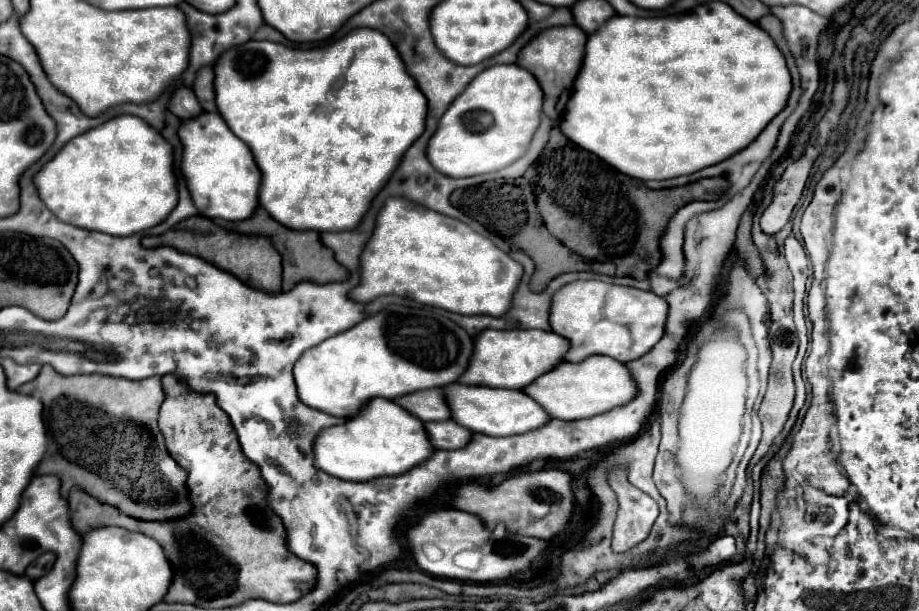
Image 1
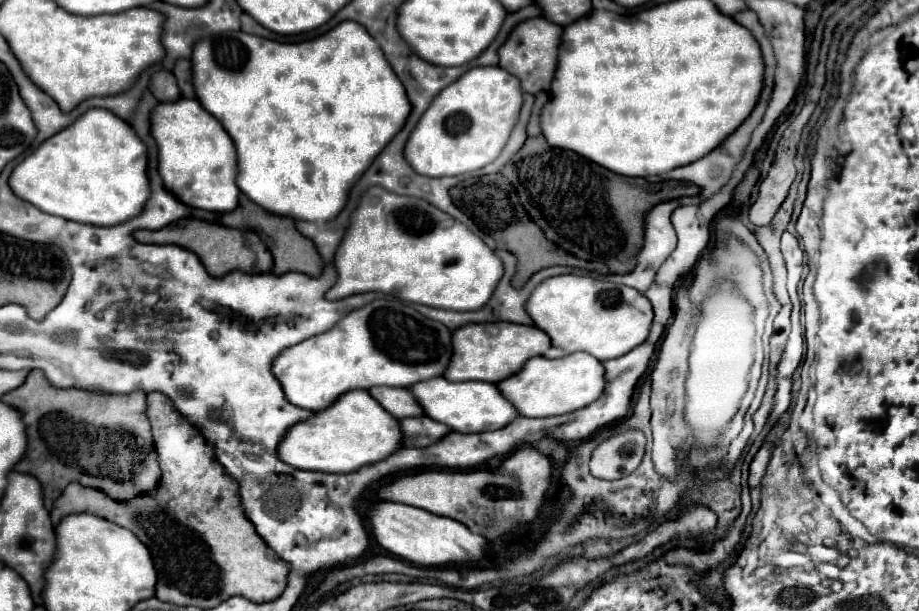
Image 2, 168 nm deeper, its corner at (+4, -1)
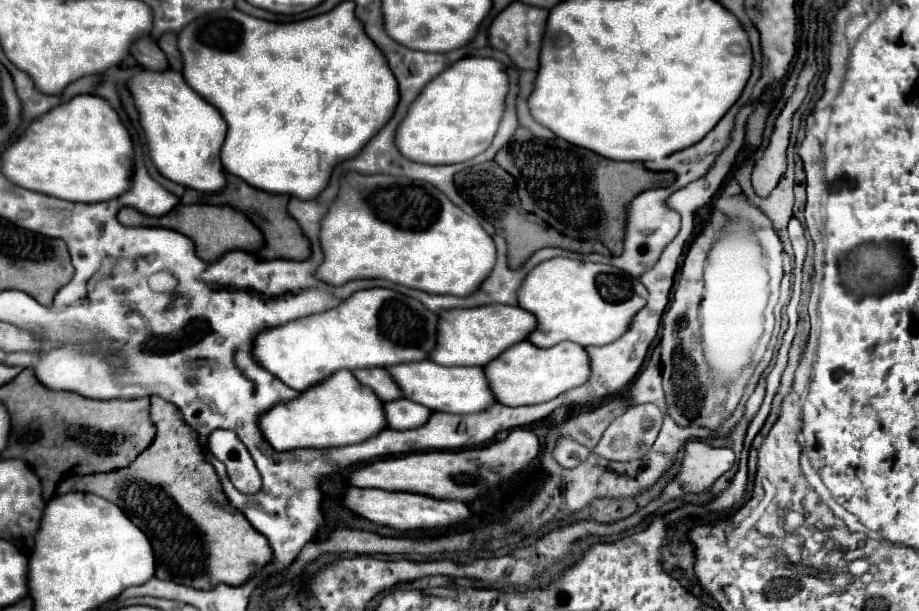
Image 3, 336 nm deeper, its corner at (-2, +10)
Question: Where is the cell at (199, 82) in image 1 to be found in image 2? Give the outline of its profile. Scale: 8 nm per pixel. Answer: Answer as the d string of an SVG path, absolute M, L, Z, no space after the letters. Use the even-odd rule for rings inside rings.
M175 61L173 75L177 77L177 85L181 89L181 95L193 99L195 91L193 91L193 85L191 85L191 63L189 61Z

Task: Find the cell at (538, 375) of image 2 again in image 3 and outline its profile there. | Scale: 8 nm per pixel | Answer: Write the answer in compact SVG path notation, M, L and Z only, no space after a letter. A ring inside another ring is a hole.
M521 342L501 354L497 362L485 366L497 402L505 406L531 406L557 398L559 394L579 388L591 378L591 358L587 350L575 342L561 342L553 348L537 348L531 342Z

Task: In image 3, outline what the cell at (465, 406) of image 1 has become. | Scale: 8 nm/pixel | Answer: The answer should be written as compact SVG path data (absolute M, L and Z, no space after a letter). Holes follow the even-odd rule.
M433 360L429 362L415 362L413 366L393 366L389 370L393 378L397 378L397 384L401 390L405 390L405 398L423 404L431 408L433 412L447 412L447 414L477 414L493 404L497 404L493 390L489 386L489 380L485 376L483 368L445 368L441 364L435 364Z

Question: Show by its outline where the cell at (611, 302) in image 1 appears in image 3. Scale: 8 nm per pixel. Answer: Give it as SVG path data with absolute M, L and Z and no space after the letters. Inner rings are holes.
M553 258L535 266L519 290L519 306L533 312L539 328L531 342L539 348L551 348L563 340L581 346L605 346L629 330L633 316L647 304L647 288L633 276L609 266L581 262L573 258Z

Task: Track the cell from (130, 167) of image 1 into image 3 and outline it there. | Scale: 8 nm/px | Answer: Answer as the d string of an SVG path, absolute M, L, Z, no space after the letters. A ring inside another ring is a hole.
M83 94L75 96L67 104L57 106L57 110L51 110L49 114L45 114L45 118L33 122L27 132L5 150L1 158L1 172L21 188L55 196L67 202L109 202L125 194L133 184L133 152L135 148L131 134L127 132L111 104L101 96Z

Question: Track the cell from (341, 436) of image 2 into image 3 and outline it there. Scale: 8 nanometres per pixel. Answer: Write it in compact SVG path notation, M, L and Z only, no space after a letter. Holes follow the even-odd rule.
M343 370L341 374L333 374L325 386L317 386L317 390L305 390L293 402L275 406L271 414L261 416L261 432L265 434L267 442L279 450L297 450L295 446L315 446L315 448L339 448L361 444L381 430L387 428L387 418L383 410L383 402L357 382L357 378Z

